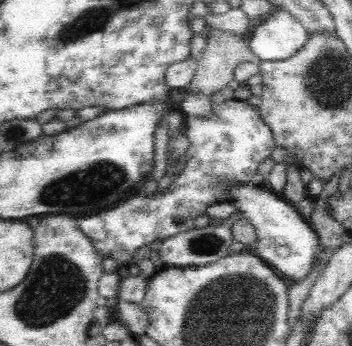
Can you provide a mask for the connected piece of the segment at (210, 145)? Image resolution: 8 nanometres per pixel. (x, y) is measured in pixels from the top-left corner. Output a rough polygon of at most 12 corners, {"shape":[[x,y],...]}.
{"shape":[[247,100],[184,117],[187,166],[162,195],[76,218],[116,261],[193,229],[225,181],[276,149]]}

